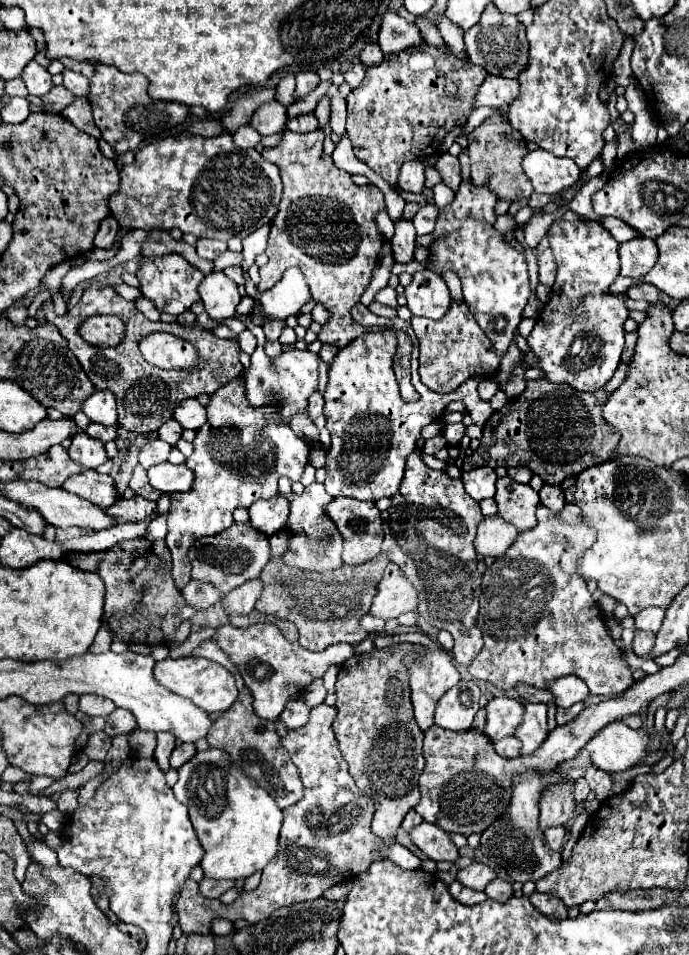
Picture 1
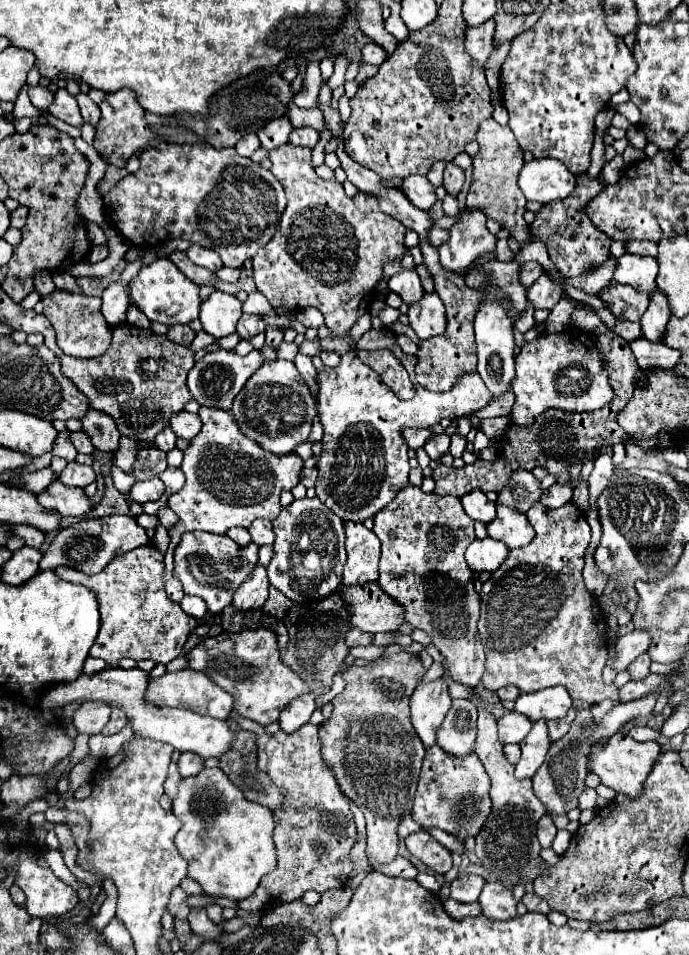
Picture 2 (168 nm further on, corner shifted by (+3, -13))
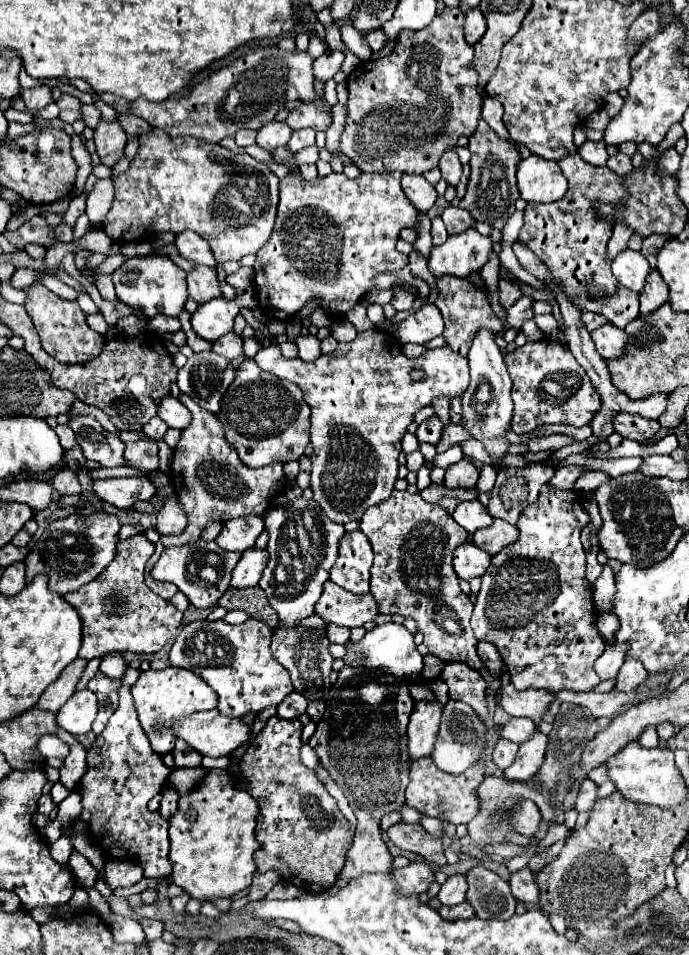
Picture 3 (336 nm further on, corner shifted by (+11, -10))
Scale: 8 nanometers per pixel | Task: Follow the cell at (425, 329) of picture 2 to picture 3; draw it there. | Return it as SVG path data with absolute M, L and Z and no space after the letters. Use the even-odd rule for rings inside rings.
M425 303L399 323L397 337L401 343L425 343L443 333L443 317L433 303Z

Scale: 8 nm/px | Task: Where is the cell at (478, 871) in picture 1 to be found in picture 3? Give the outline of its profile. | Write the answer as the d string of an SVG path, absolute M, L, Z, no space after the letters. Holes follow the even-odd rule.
M451 875L443 885L441 891L437 893L437 899L441 905L459 905L465 901L467 893L467 881L465 875Z

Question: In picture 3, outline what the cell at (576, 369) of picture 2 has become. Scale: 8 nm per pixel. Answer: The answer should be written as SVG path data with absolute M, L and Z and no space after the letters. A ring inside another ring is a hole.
M543 337L541 341L525 343L515 351L505 355L505 363L509 375L513 379L513 419L511 429L519 435L531 433L539 425L575 425L583 427L589 425L593 415L599 407L599 395L593 387L591 379L587 377L585 369L573 359L573 353L567 345Z

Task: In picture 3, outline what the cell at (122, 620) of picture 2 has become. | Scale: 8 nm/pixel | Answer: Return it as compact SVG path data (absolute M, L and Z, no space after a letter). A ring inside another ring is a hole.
M143 533L119 541L113 563L105 567L105 571L101 571L97 579L65 595L65 599L79 611L83 619L83 643L79 649L79 657L93 659L113 651L157 653L171 641L177 627L181 625L183 613L177 611L171 601L161 599L143 583L145 563L153 555L153 551L153 543Z

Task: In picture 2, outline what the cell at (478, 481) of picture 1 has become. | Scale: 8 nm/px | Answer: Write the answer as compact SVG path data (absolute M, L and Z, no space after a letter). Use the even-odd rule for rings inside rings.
M473 490L469 492L463 500L463 508L465 508L465 514L477 522L483 522L483 524L489 524L493 518L495 518L495 504L487 500L487 496L481 492L481 490Z

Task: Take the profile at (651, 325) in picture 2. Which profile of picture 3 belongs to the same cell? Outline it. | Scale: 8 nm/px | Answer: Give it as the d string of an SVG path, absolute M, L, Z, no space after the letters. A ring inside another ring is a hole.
M653 269L649 273L649 279L643 287L643 291L639 293L639 301L641 301L641 315L649 315L653 311L657 311L663 303L667 303L667 287L665 281L661 279L661 275L657 275L657 269Z

